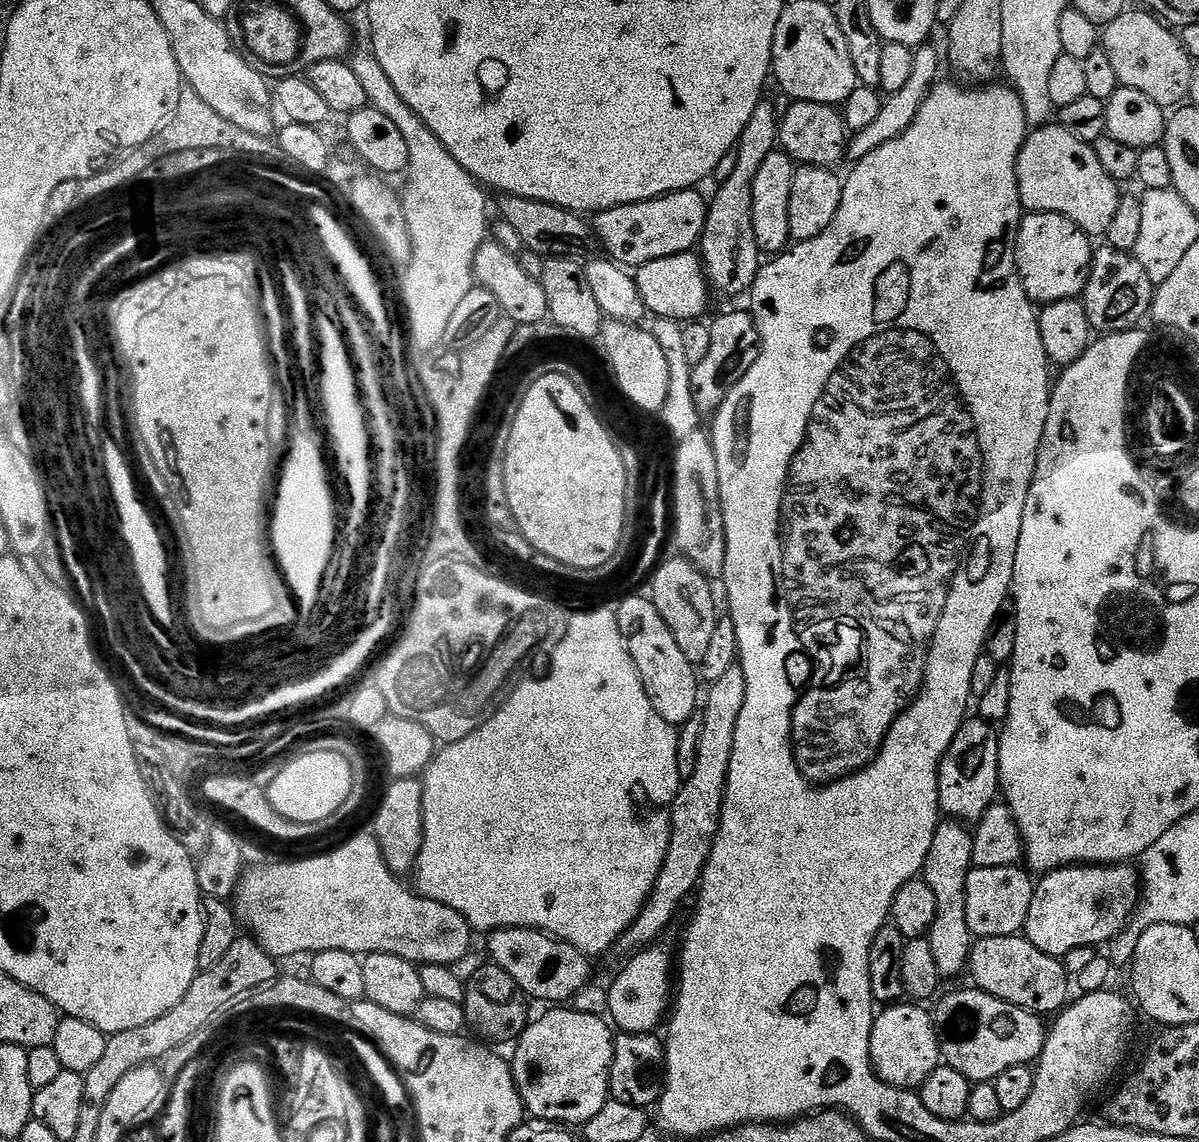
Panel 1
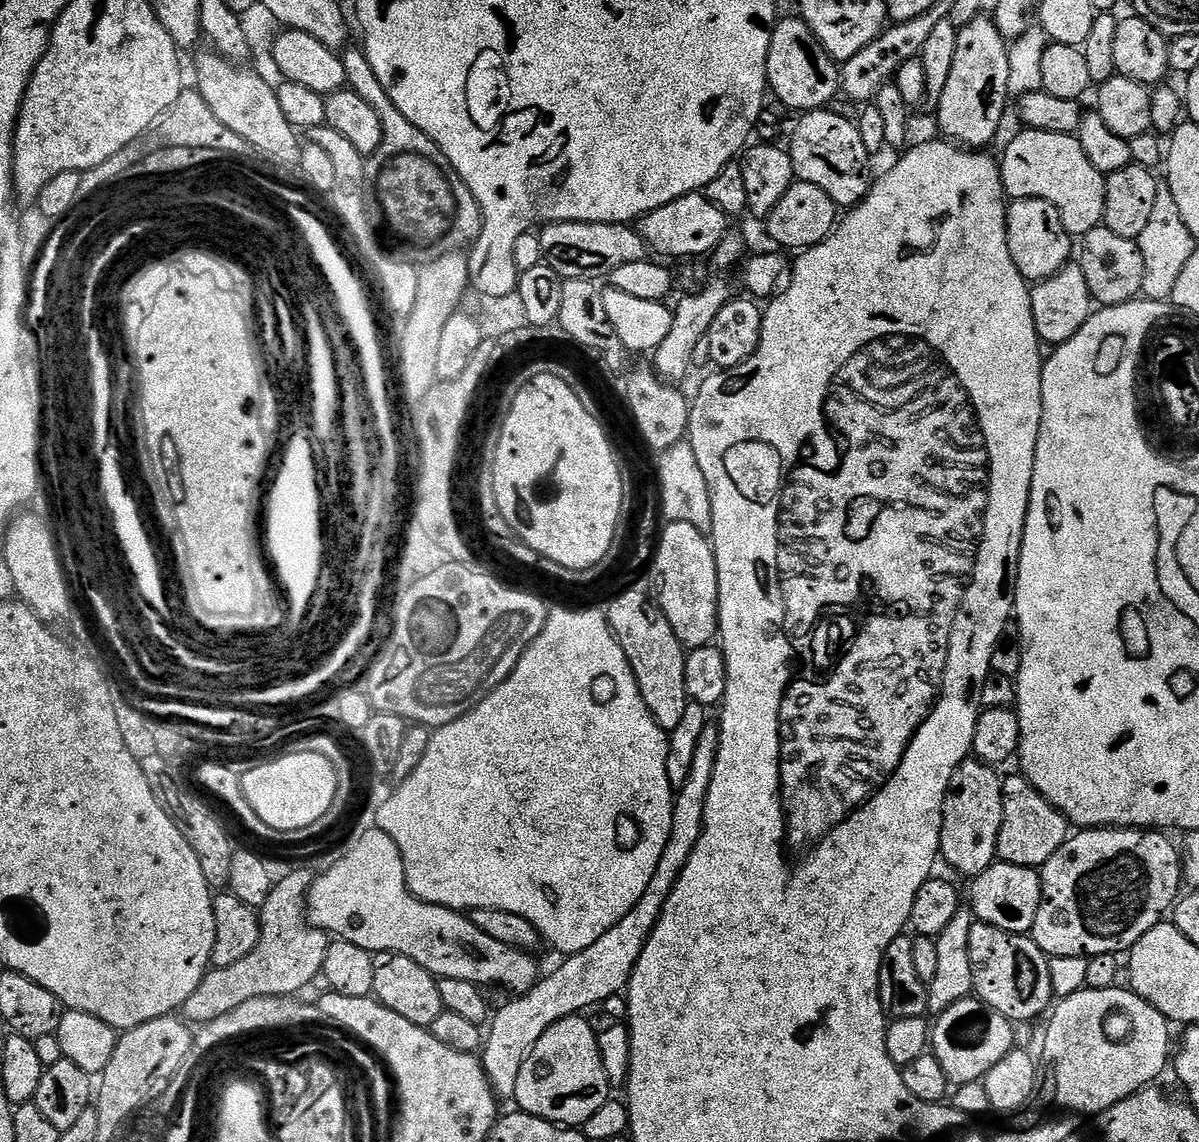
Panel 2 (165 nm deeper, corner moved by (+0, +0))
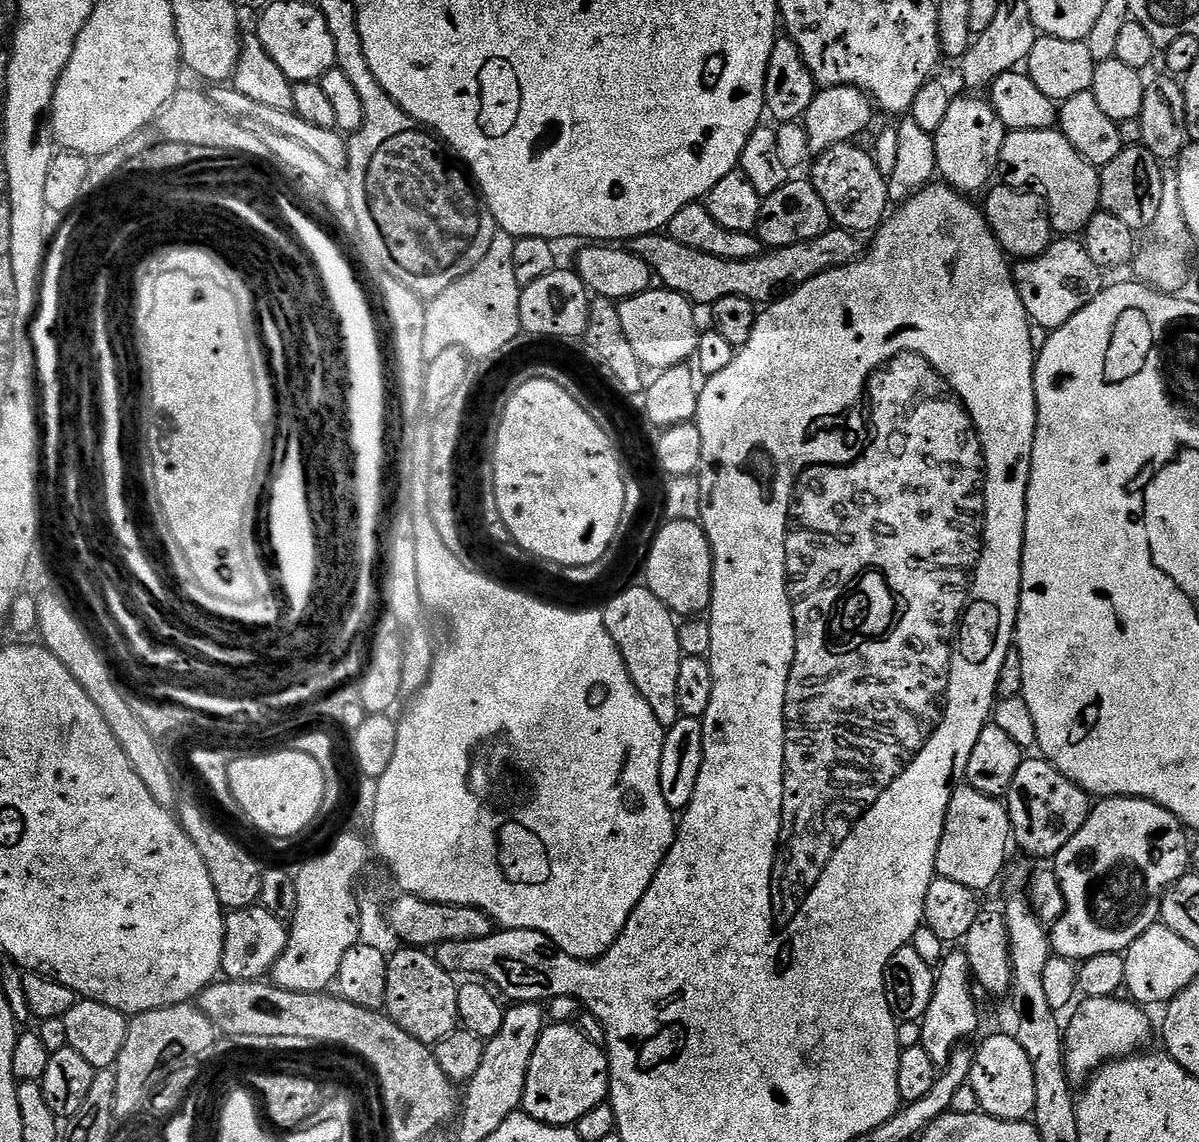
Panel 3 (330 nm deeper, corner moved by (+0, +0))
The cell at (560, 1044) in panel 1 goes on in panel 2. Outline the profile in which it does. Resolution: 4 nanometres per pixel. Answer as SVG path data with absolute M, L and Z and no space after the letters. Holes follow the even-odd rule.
M583 1015L554 1022L522 1062L515 1107L551 1124L583 1126L610 1098L610 1085L598 1050L597 1029Z

